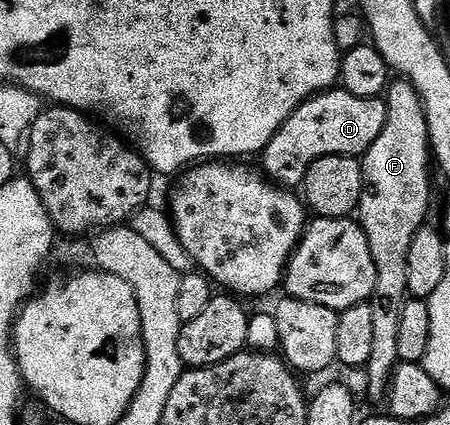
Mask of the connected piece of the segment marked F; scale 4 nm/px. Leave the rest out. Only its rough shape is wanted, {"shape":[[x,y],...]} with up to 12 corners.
{"shape":[[409,82],[362,158],[358,221],[376,265],[368,394],[387,395],[432,206],[432,140]]}

